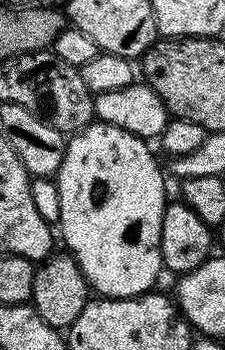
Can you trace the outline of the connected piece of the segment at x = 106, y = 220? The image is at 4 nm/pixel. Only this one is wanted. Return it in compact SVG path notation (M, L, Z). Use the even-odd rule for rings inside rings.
M93 122L68 140L64 161L54 177L58 198L62 198L59 235L60 232L64 235L64 244L68 247L65 249L78 262L82 274L88 280L89 289L104 298L117 300L153 291L157 287L156 279L162 273L160 235L166 203L166 172L148 148L151 148L149 141L118 126Z

